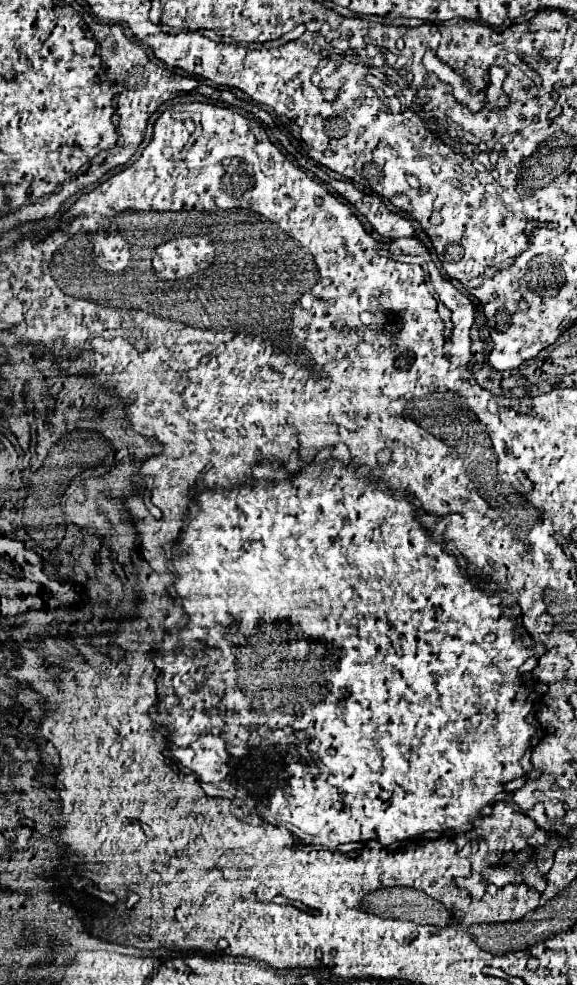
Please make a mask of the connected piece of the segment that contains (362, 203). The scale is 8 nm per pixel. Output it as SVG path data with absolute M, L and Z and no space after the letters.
M337 181L335 185L337 193L345 197L367 221L373 225L373 229L387 239L399 239L399 237L411 237L413 235L413 225L401 217L395 211L389 211L377 195L365 195L359 189L355 189L349 181L341 183Z

